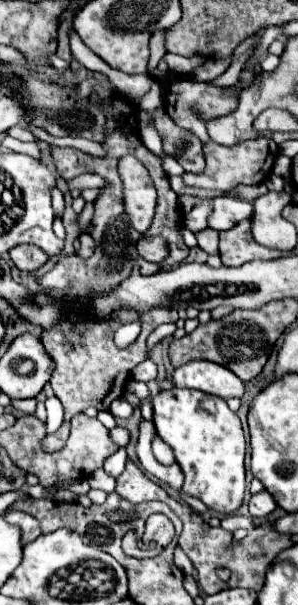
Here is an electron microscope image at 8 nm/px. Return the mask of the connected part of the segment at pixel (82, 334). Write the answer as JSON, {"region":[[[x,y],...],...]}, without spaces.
{"region":[[[70,309],[70,315],[66,315],[52,331],[42,331],[42,345],[54,361],[50,385],[54,389],[54,395],[64,405],[62,427],[52,435],[46,435],[44,441],[40,443],[44,445],[46,453],[60,451],[66,445],[66,439],[70,433],[70,419],[76,413],[82,413],[90,405],[96,407],[98,411],[108,411],[110,403],[124,393],[124,383],[130,377],[130,371],[146,359],[148,335],[162,323],[178,321],[176,309],[152,309],[152,321],[146,321],[146,333],[140,333],[134,343],[130,343],[126,349],[120,351],[120,347],[116,347],[114,343],[114,333],[120,327],[118,319],[94,321],[94,319],[86,319],[84,315],[76,317],[76,313],[82,313],[82,311]]]}

